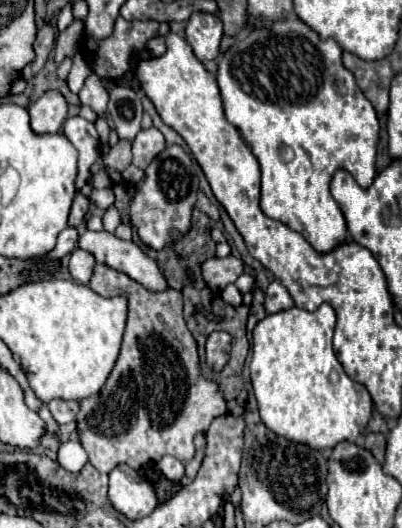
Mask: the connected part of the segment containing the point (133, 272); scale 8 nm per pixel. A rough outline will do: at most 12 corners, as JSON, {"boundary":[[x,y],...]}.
{"boundary":[[101,230],[79,236],[97,262],[165,290],[157,264],[131,240]]}

